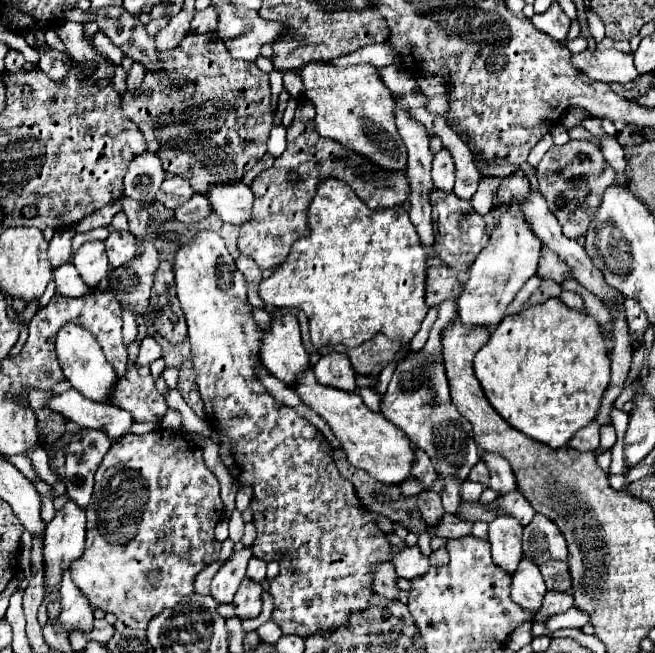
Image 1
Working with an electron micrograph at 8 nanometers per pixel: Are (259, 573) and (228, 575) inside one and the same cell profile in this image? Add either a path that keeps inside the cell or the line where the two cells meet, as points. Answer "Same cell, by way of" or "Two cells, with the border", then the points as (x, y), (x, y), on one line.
Two cells, with the border (246, 577), (246, 569), (249, 560), (254, 555)

